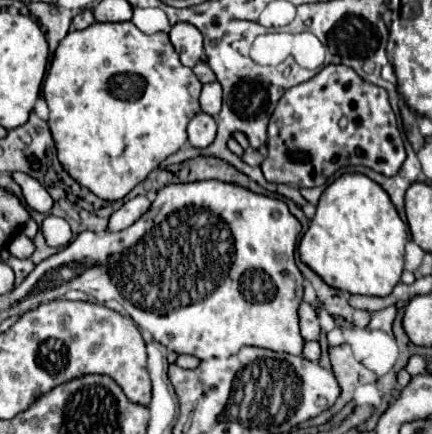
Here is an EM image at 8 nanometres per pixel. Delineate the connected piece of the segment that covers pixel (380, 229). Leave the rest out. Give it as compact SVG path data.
M343 174L335 182L331 182L319 198L317 212L309 224L309 230L303 234L299 244L301 260L313 268L327 284L333 284L339 290L349 294L365 294L365 296L387 296L401 278L403 262L405 262L405 242L407 242L407 226L399 218L389 194L365 174Z

